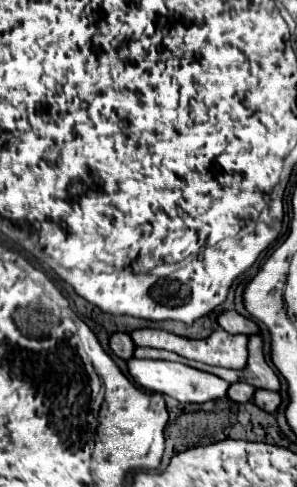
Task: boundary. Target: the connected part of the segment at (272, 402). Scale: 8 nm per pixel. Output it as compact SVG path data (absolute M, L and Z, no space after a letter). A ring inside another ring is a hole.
M256 389L254 391L254 397L252 397L252 401L254 401L254 405L258 405L260 409L264 409L264 411L276 411L278 409L278 405L280 405L280 395L276 393L276 391L266 391L266 389Z

